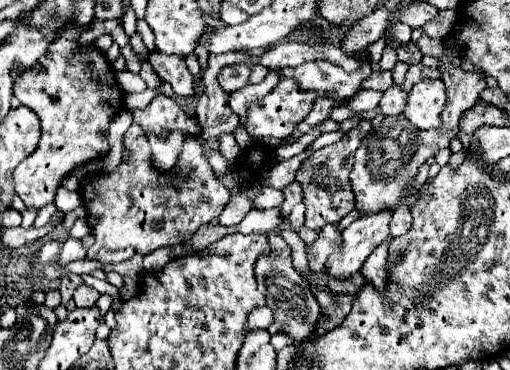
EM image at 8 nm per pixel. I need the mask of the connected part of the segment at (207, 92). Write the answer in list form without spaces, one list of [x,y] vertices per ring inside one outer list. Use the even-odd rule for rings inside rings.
[[[243,53],[210,55],[208,69],[202,71],[202,93],[198,95],[196,119],[200,121],[200,139],[208,149],[218,151],[218,139],[226,133],[234,133],[238,127],[238,115],[228,105],[228,93],[220,89],[216,75],[224,65],[249,62],[252,56]]]

